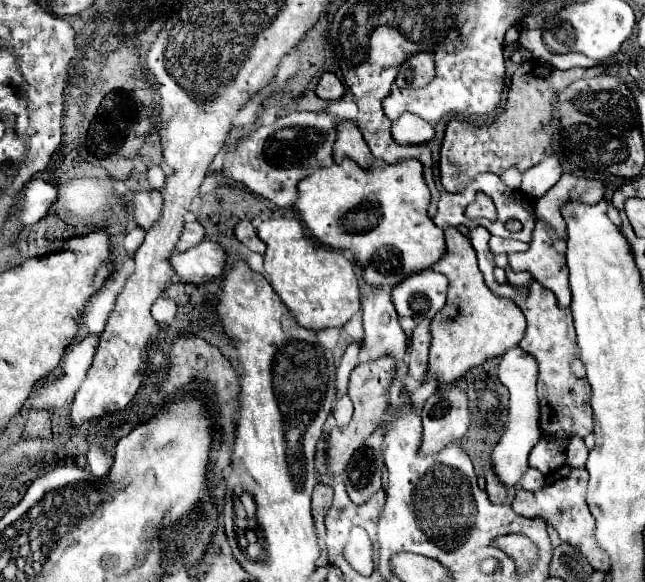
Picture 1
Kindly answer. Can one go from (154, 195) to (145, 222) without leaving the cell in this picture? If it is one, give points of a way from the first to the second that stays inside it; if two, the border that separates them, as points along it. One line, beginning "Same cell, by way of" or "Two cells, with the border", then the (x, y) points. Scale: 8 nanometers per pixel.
Same cell, by way of (155, 210)

